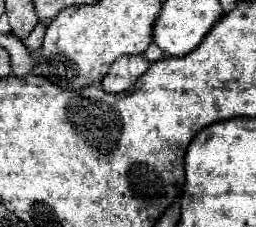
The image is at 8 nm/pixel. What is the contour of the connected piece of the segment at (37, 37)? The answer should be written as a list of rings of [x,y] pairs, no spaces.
[[[38,23],[36,29],[34,29],[26,39],[24,39],[24,47],[30,49],[30,51],[40,49],[40,47],[42,47],[42,39],[44,39],[44,31],[46,31],[46,27],[44,27],[42,23]]]

